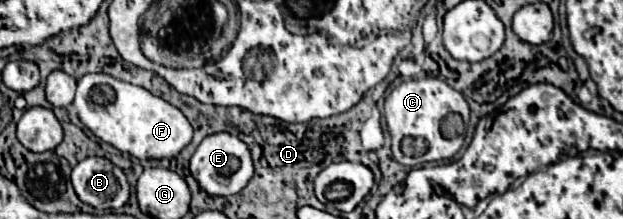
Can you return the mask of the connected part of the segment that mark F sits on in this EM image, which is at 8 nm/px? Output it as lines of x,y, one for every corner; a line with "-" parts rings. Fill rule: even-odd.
105,72
85,74
77,80
73,106
79,120
97,138
139,160
175,158
193,138
193,128
179,108
171,106
159,96
153,96
141,86
133,86

